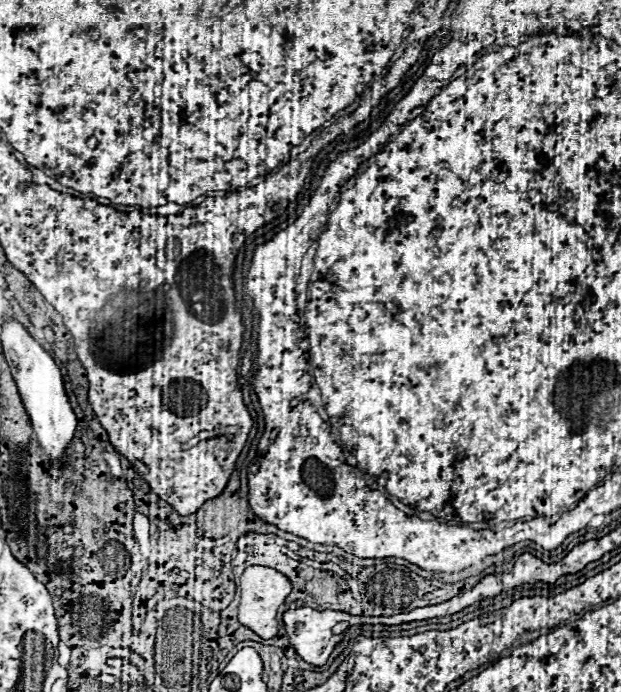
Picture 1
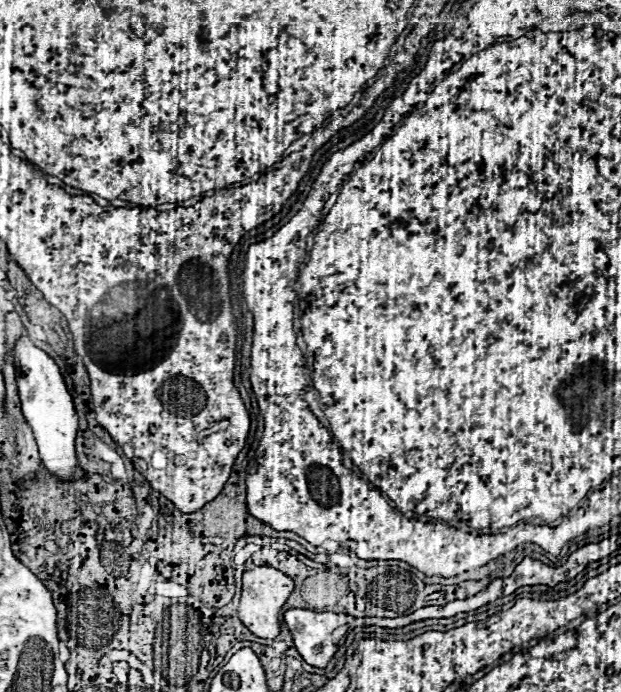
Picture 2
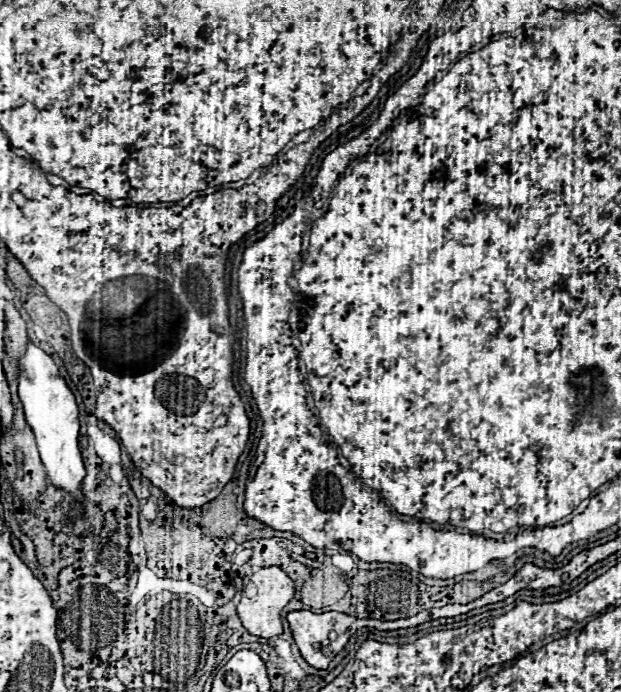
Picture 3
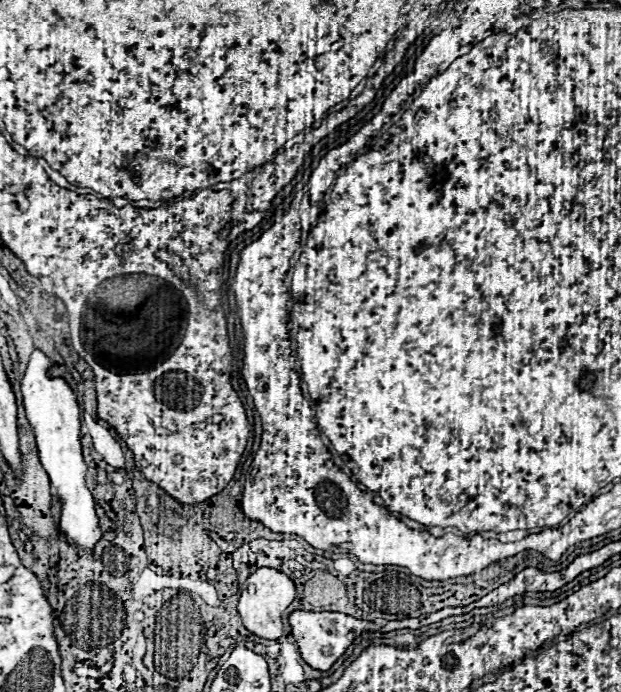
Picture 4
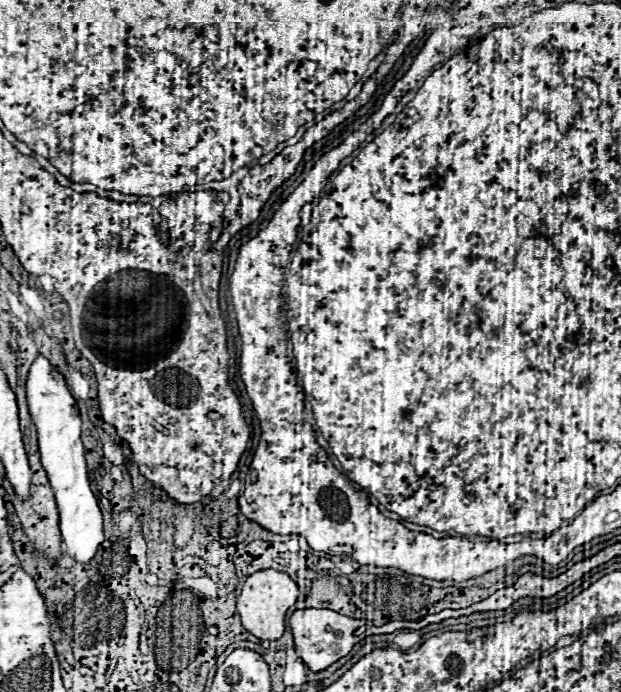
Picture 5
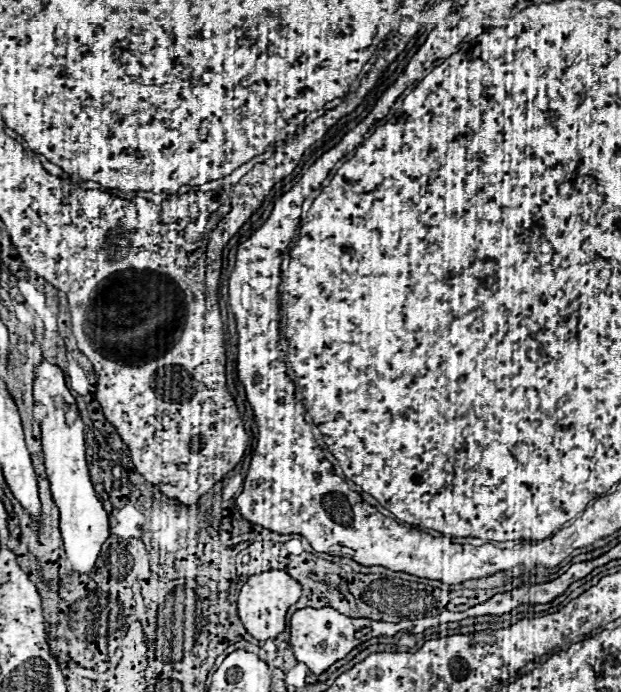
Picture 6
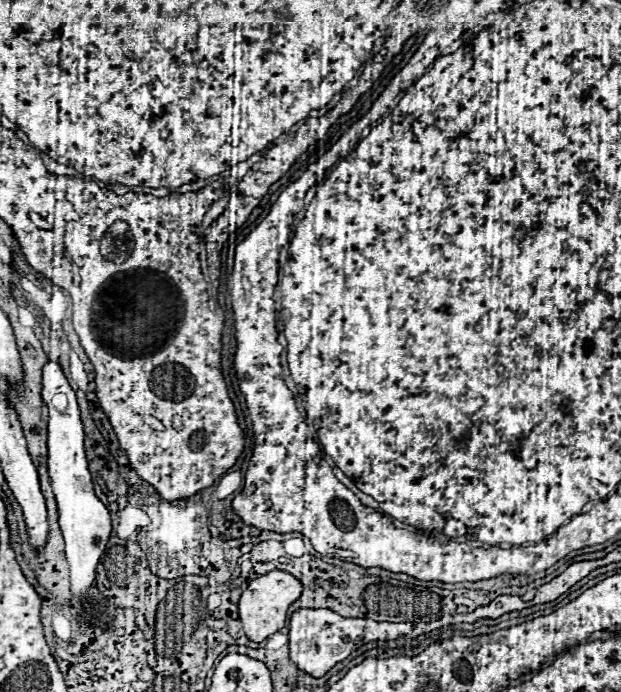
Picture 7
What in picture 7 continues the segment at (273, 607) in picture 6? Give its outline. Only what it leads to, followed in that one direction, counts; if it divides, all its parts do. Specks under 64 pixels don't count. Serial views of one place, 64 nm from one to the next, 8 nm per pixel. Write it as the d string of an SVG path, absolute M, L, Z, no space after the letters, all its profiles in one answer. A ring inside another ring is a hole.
M272 570L264 576L258 576L250 580L248 588L242 592L238 600L238 610L240 610L240 620L244 624L244 632L250 640L262 642L268 636L280 632L286 624L286 612L292 602L296 602L302 594L302 584L296 580L292 574L282 572L282 570Z

